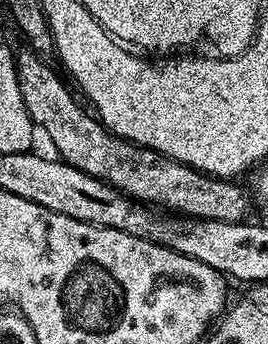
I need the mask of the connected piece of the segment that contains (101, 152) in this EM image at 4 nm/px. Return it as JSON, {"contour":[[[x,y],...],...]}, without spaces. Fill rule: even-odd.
{"contour":[[[29,47],[18,49],[16,60],[24,107],[35,126],[41,132],[43,129],[47,139],[54,144],[53,152],[67,165],[76,167],[127,195],[132,195],[133,200],[139,203],[175,211],[190,219],[240,221],[249,218],[251,198],[248,195],[246,198],[238,183],[200,173],[190,165],[157,153],[155,149],[144,149],[141,145],[133,145],[123,137],[117,137],[81,100],[78,102],[70,94],[71,86],[66,86],[58,78],[52,67],[54,65],[49,60],[43,60]]]}

